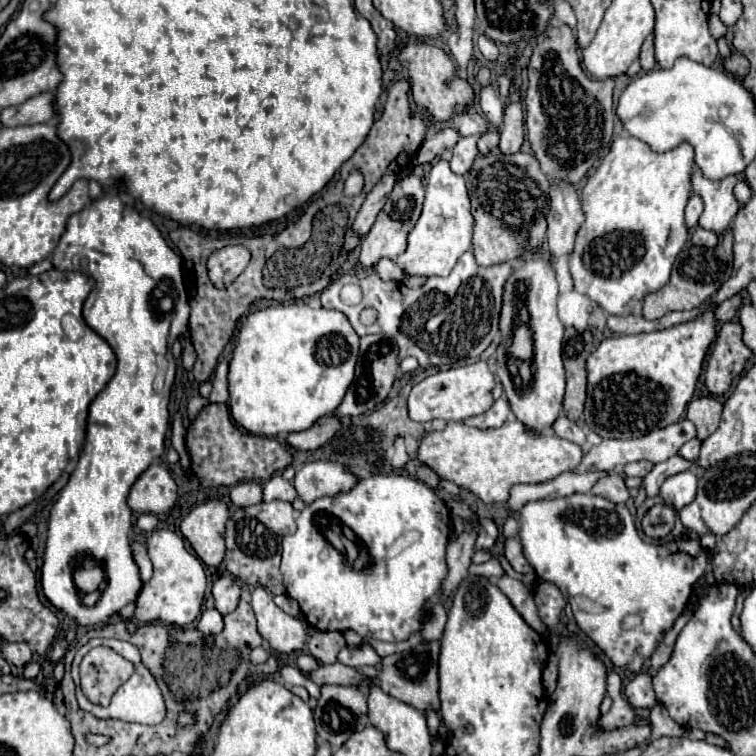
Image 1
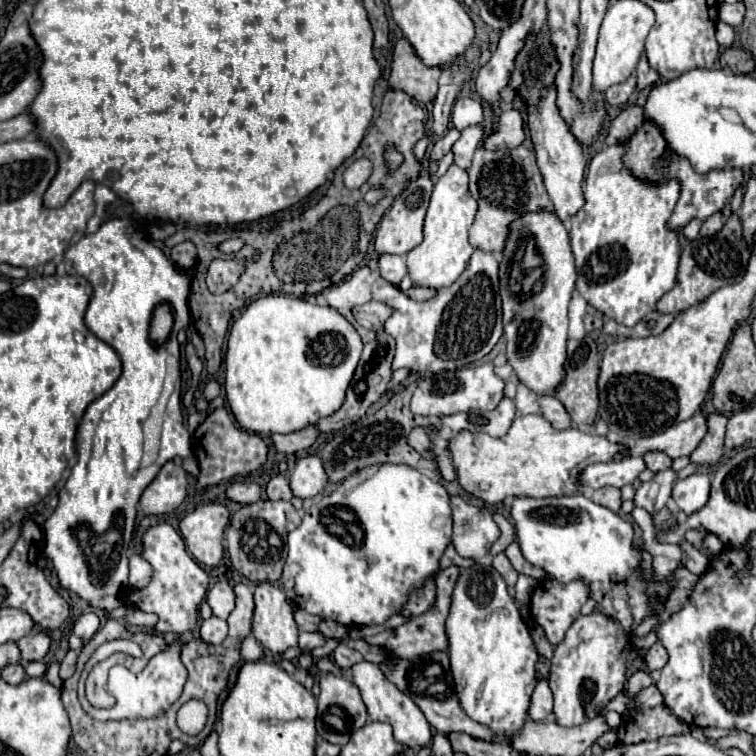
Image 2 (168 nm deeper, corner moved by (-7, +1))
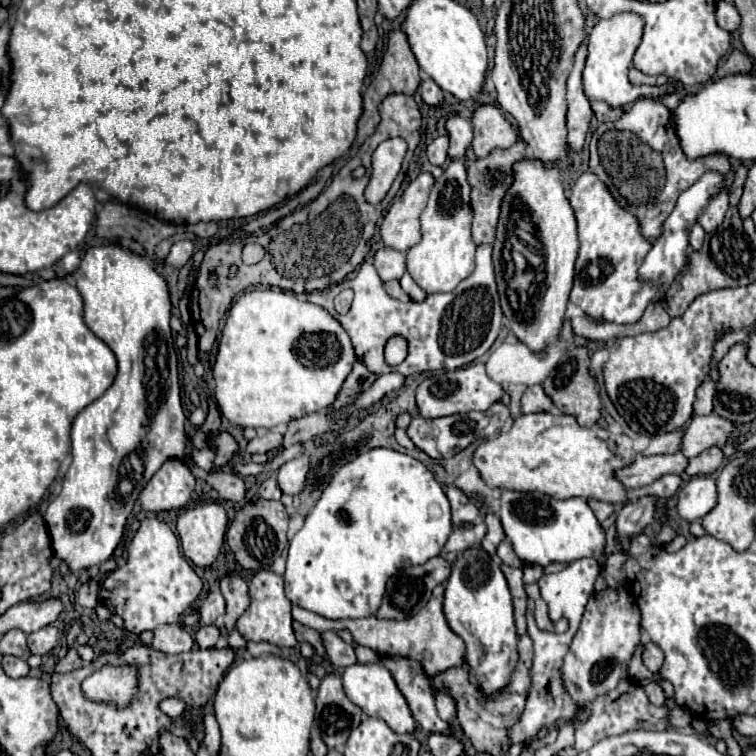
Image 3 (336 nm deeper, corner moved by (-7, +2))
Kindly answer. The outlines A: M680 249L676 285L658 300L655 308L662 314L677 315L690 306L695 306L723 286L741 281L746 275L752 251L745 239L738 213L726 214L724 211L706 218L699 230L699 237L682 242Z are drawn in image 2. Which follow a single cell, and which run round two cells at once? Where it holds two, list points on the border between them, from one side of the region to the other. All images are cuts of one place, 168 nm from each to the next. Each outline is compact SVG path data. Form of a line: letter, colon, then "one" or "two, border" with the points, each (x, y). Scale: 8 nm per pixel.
A: two, border (726, 214), (720, 229), (709, 236), (699, 237)

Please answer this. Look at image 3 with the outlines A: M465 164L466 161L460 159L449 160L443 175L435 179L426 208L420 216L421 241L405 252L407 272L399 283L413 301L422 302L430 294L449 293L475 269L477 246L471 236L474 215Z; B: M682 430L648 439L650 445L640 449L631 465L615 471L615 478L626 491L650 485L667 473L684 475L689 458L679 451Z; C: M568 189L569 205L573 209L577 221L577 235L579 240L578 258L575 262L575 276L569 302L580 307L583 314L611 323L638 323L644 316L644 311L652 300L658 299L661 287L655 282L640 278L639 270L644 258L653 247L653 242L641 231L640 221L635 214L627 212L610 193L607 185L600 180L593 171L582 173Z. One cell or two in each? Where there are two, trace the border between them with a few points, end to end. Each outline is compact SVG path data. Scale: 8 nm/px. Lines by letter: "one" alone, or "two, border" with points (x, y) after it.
A: two, border (407, 271), (411, 278), (427, 294)
B: two, border (678, 450), (662, 455), (646, 456), (639, 453)
C: one

